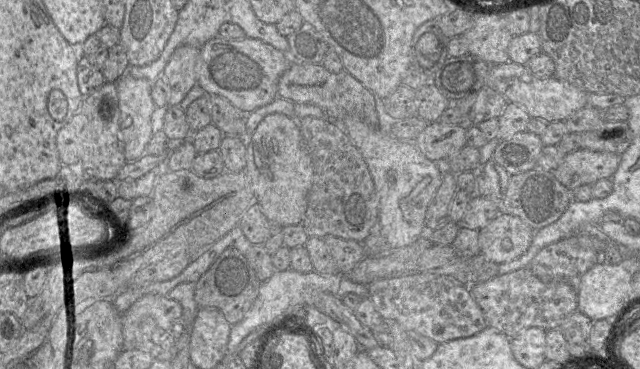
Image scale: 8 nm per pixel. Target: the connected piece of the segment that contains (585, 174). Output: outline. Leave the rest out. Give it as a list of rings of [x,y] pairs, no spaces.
[[[578,149],[566,154],[563,162],[553,172],[555,178],[567,189],[574,190],[584,184],[611,178],[620,162],[620,155]]]

